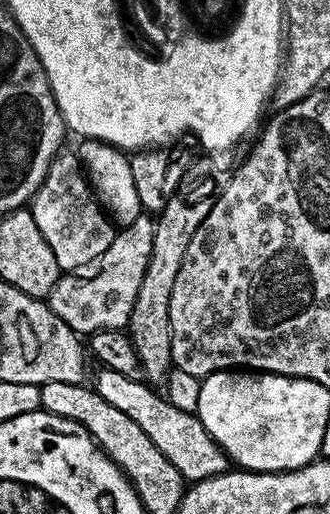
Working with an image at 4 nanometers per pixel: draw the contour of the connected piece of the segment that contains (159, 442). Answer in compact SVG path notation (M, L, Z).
M102 367L99 372L92 380L94 391L100 393L108 405L132 417L132 421L136 421L136 425L148 433L152 445L156 445L156 449L160 449L160 453L164 453L164 457L168 457L168 461L180 469L183 479L195 484L231 470L232 464L225 449L211 437L208 429L204 429L195 412L176 409L176 405L167 401L165 394L158 392L157 395L154 392L157 390L141 378L124 377L124 373L116 373L116 369L107 367Z

